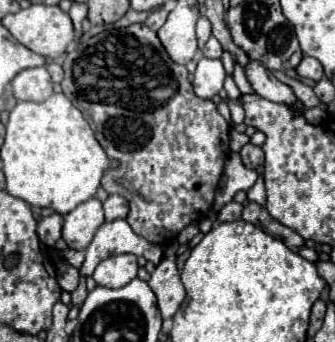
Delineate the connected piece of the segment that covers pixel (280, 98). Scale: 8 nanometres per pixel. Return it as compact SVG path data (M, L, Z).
M250 61L248 67L246 67L246 77L248 77L252 89L260 97L264 97L264 99L268 99L272 103L288 105L288 107L294 107L296 105L294 91L286 83L278 81L264 65L260 65L256 61Z

